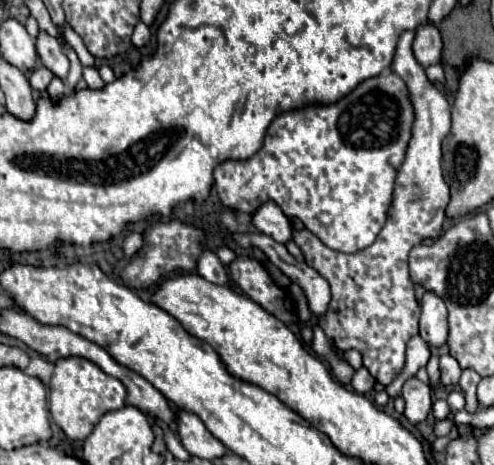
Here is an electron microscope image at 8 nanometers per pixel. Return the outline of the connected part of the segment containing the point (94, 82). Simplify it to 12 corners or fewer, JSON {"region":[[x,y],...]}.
{"region":[[85,67],[83,77],[89,89],[103,89],[99,71]]}

